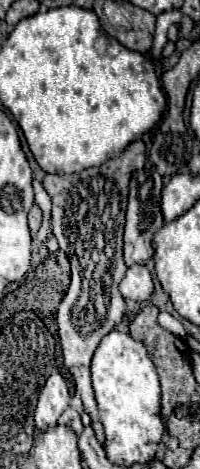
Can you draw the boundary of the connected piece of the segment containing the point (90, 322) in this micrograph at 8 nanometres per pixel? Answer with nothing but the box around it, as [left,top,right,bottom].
[44,140,144,446]

